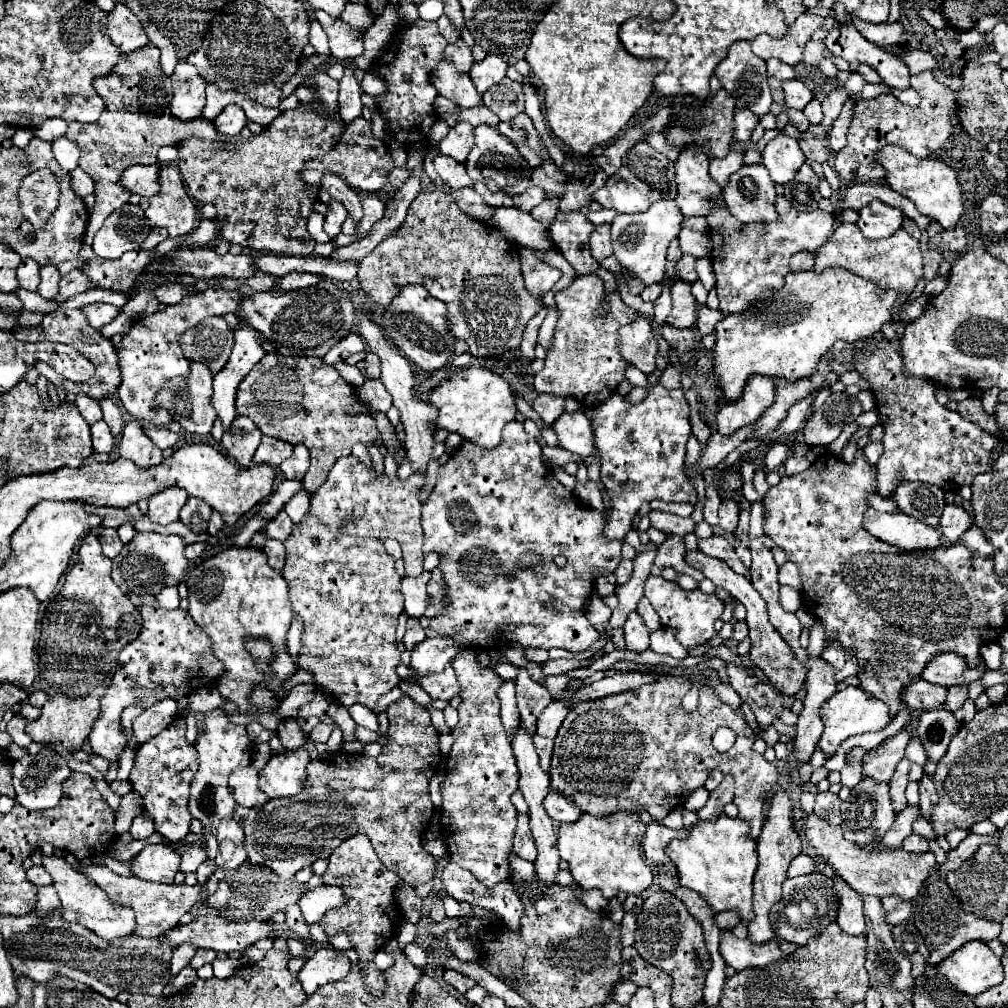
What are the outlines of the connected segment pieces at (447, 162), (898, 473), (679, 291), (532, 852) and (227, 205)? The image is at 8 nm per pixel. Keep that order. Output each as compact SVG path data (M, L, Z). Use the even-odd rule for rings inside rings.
M439 154L435 158L435 170L441 176L441 180L445 184L449 184L453 190L459 190L459 188L465 188L465 186L473 188L473 180L469 178L465 164L459 164L457 160L453 160L449 156Z
M889 340L879 342L875 350L859 350L855 370L869 380L881 426L885 428L885 452L877 462L877 492L881 496L887 498L891 490L905 480L929 482L945 492L957 492L961 486L971 486L979 472L991 468L991 450L999 446L1001 440L941 406L935 400L933 384L927 384L927 380L903 376L903 360L899 360Z
M675 280L671 286L671 298L673 310L667 322L675 328L693 328L697 320L697 302L691 294L691 284L685 280Z
M527 814L517 816L517 830L515 830L515 836L513 836L513 854L517 854L523 860L529 860L529 862L533 862L535 856L537 856L537 848L533 844Z
M295 108L279 114L259 136L249 138L247 142L241 142L239 152L221 152L211 142L189 138L177 144L179 150L179 170L183 174L183 180L187 184L187 190L191 196L201 204L215 204L217 208L217 220L219 222L253 222L253 234L249 236L249 246L259 252L271 252L271 254L291 254L291 256L311 256L315 248L315 240L307 232L307 218L311 214L311 206L315 204L315 198L307 198L305 182L299 178L299 172L303 164L315 156L327 154L341 138L343 124L339 124L337 118L315 114L309 108Z

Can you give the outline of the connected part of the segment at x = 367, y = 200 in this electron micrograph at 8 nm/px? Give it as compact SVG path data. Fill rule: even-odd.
M367 194L361 200L361 206L363 206L363 220L357 226L357 234L365 236L373 228L373 224L383 218L383 214L385 214L385 202L381 198L377 198L375 194Z

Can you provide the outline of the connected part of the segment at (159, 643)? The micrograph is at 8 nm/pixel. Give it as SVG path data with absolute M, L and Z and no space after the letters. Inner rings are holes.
M129 594L129 600L139 608L143 626L137 640L119 652L115 670L111 674L111 684L107 686L107 694L101 700L101 716L89 734L93 754L99 754L109 762L119 760L119 754L127 744L127 736L121 728L121 712L127 706L139 704L141 708L149 708L165 698L179 700L201 688L201 676L217 680L225 672L223 662L211 654L209 636L191 620L187 612L179 608L165 610L159 606L155 596L147 594Z

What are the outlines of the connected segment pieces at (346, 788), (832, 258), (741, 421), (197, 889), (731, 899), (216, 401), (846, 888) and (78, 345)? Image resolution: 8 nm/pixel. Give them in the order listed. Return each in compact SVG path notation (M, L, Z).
M409 696L393 702L385 710L389 718L387 744L381 748L381 754L369 758L365 754L349 752L331 752L321 760L311 760L307 764L307 784L299 796L293 798L273 798L263 806L245 808L235 806L233 818L245 830L245 850L253 866L265 866L275 872L275 860L279 860L279 840L283 840L283 878L291 878L305 866L311 866L319 858L329 858L335 846L345 838L355 834L365 834L381 862L397 872L397 876L407 884L423 884L435 876L435 860L421 846L421 836L429 828L433 816L433 802L429 796L429 780L439 764L439 734L431 724L431 716L425 708L417 706Z
M841 222L833 236L827 240L827 244L823 244L819 250L817 250L817 256L815 256L815 266L813 270L815 272L823 272L827 268L833 268L833 266L839 266L839 268L845 268L873 284L877 284L877 292L881 294L883 290L895 290L895 292L905 292L909 294L919 278L923 276L923 262L921 262L921 250L919 250L919 242L909 236L903 228L899 228L893 236L889 238L883 238L883 240L869 240L865 238L859 228L855 224L845 224Z
M751 376L747 388L737 402L727 404L723 396L717 396L717 430L721 434L733 434L735 430L755 422L775 402L775 384L767 376Z
M91 864L91 866L75 866L79 872L87 872L87 876L91 880L97 882L97 886L101 886L107 896L111 898L113 904L119 904L119 906L131 906L131 910L135 912L135 934L143 936L143 938L157 938L161 936L163 932L175 928L179 924L179 918L189 912L193 908L193 904L197 902L199 894L201 894L201 886L195 884L195 886L187 886L187 884L157 884L157 882L147 882L147 880L139 880L135 876L129 876L129 878L123 878L123 876L117 876L113 874L109 868L105 866L97 866L97 864Z
M721 814L719 816L719 820L715 820L715 822L699 822L697 826L693 826L691 830L689 830L689 836L685 838L685 840L671 840L669 842L669 846L667 846L667 856L671 858L671 862L677 866L677 870L679 870L679 882L685 886L685 888L689 888L689 890L695 890L707 904L709 904L709 908L713 910L713 912L723 912L723 910L735 910L735 912L739 912L739 916L741 917L741 921L745 920L747 922L747 936L748 936L748 924L754 918L753 908L751 908L751 904L753 904L753 888L751 888L751 884L753 884L753 876L755 876L755 868L757 868L757 852L755 852L755 844L757 844L757 838L751 838L749 836L749 824L747 822L743 822L743 820L739 820L739 818L729 818L729 816L725 816L725 814Z
M241 322L241 326L243 328L235 332L235 346L233 346L229 362L213 378L211 404L213 404L219 420L223 422L225 432L231 426L231 422L235 420L235 416L237 416L237 412L235 412L237 386L251 372L253 364L259 362L263 358L263 354L265 354L265 350L257 342L259 332L247 322Z
M825 864L823 874L835 880L835 890L839 898L839 910L837 910L837 924L851 936L861 936L865 932L865 916L863 916L863 896L855 892L847 882L843 882L841 876L835 874L835 870Z
M57 310L53 314L47 314L39 326L15 326L13 328L15 338L25 340L25 342L41 342L41 340L51 340L51 342L61 342L61 344L73 344L77 352L87 356L93 366L95 374L89 382L85 382L81 388L75 388L75 394L87 394L93 400L103 400L107 396L113 396L115 390L121 384L121 372L119 372L119 362L117 362L117 352L115 346L109 338L105 338L99 330L93 330L83 314L83 310Z

